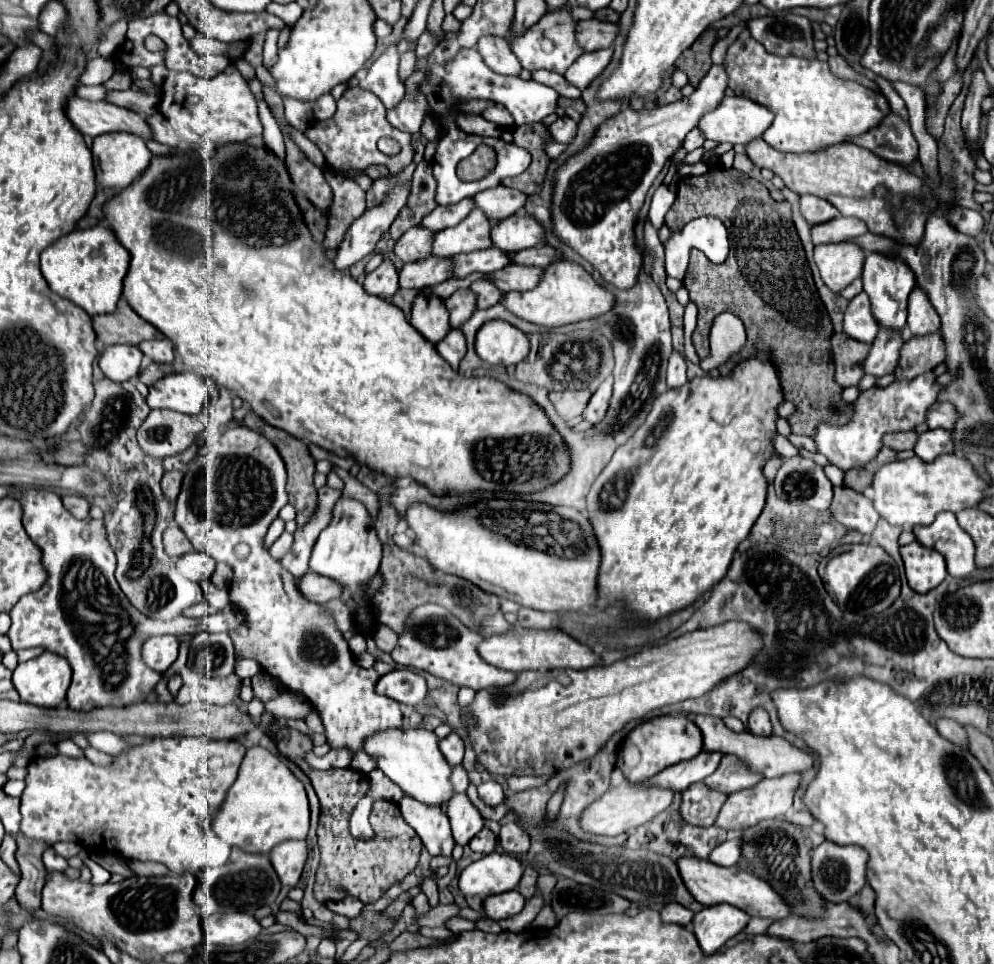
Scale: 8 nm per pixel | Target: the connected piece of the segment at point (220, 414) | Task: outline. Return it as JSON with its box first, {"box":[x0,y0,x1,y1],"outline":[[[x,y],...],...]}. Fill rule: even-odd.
{"box":[208,388,234,424],"outline":[[[220,388],[218,396],[208,406],[208,414],[210,414],[212,422],[226,424],[226,422],[232,420],[232,412],[234,412],[234,408],[232,408],[232,394],[228,390]]]}

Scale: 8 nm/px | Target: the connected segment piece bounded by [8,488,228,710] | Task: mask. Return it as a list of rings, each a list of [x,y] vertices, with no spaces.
[[[44,488],[22,490],[20,502],[24,508],[22,524],[28,536],[32,536],[32,542],[44,554],[44,570],[48,578],[40,590],[22,596],[18,604],[12,608],[10,612],[12,626],[8,630],[8,638],[14,650],[42,646],[44,650],[60,654],[70,662],[72,684],[68,688],[66,702],[72,710],[92,710],[92,708],[102,708],[102,706],[130,706],[130,704],[136,704],[142,698],[142,694],[152,694],[162,676],[154,672],[152,668],[146,668],[146,664],[142,664],[140,650],[146,638],[156,636],[156,634],[174,634],[174,636],[192,634],[194,636],[204,630],[206,632],[226,632],[228,630],[228,624],[220,612],[200,618],[200,620],[178,616],[170,622],[150,620],[148,616],[142,616],[142,612],[130,606],[130,602],[126,600],[124,592],[120,590],[114,578],[116,556],[106,540],[106,530],[102,528],[102,520],[92,520],[92,518],[76,520],[62,506],[60,496]]]

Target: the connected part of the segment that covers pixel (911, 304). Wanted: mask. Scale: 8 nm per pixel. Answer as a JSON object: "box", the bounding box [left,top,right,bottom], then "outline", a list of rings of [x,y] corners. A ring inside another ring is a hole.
{"box":[908,286,940,336],"outline":[[[916,286],[908,298],[908,328],[914,336],[924,336],[940,330],[940,316],[928,294]]]}

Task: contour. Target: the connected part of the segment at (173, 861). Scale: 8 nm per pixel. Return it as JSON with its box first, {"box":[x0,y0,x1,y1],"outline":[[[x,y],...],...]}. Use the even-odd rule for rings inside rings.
{"box":[20,736,246,875],"outline":[[[154,736],[154,738],[148,738],[144,744],[140,744],[140,746],[132,746],[132,748],[128,748],[128,750],[124,750],[124,752],[120,752],[120,754],[116,754],[114,756],[114,760],[112,760],[112,764],[110,766],[98,766],[98,764],[92,764],[88,758],[68,758],[68,756],[36,756],[36,758],[32,758],[30,762],[28,762],[28,776],[26,776],[26,788],[24,788],[24,792],[22,792],[22,804],[20,804],[20,814],[22,814],[22,834],[26,836],[26,838],[30,838],[30,840],[40,840],[40,842],[46,842],[46,844],[56,844],[56,842],[78,842],[78,844],[84,844],[86,848],[92,848],[94,844],[100,844],[100,840],[104,840],[106,844],[108,844],[108,840],[110,840],[110,848],[114,850],[114,852],[118,852],[122,858],[126,858],[126,860],[150,860],[150,862],[162,862],[162,864],[166,864],[168,868],[170,868],[170,872],[174,872],[174,874],[184,874],[184,872],[192,872],[193,875],[199,873],[199,870],[206,867],[214,867],[214,866],[222,866],[222,864],[226,864],[226,860],[230,860],[230,856],[232,856],[232,848],[238,848],[236,846],[231,847],[228,844],[224,844],[216,834],[214,834],[214,830],[212,830],[212,818],[214,818],[214,812],[218,810],[218,806],[222,804],[222,800],[226,798],[226,792],[228,792],[228,788],[232,786],[232,782],[236,780],[236,774],[238,774],[238,766],[240,766],[240,762],[242,762],[242,758],[244,758],[244,754],[246,754],[246,748],[240,744],[240,742],[234,742],[234,740],[212,740],[212,738],[204,738],[204,736],[168,736],[168,738],[162,738],[162,736]]]}

